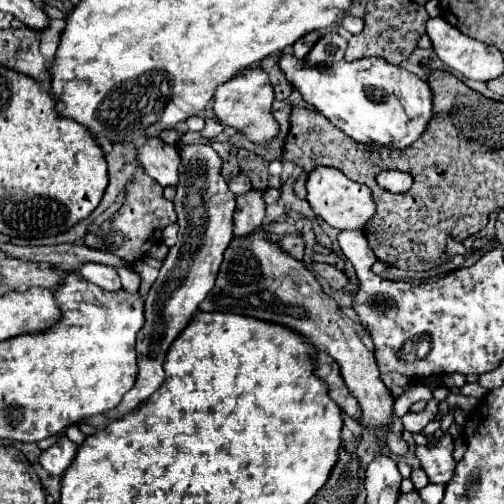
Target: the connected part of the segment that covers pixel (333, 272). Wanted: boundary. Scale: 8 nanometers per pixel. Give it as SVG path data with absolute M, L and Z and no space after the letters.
M312 263L312 271L314 271L314 275L324 277L330 283L330 287L334 287L334 289L342 289L348 281L348 277L340 269L326 265L326 263Z

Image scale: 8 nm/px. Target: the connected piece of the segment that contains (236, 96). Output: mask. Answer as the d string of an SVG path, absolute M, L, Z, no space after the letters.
M250 67L250 71L244 71L216 89L214 113L222 123L242 131L250 141L264 145L278 133L278 123L272 117L272 101L274 87L270 85L270 77L260 67Z

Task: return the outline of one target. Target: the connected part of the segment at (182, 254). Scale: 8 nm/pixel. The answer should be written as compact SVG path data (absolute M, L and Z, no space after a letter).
M182 145L182 167L180 181L176 187L176 213L178 213L178 241L170 249L168 257L160 267L160 275L150 287L148 299L144 303L144 325L136 335L136 353L138 353L138 379L134 387L124 395L120 407L106 413L108 417L122 417L132 411L136 405L148 399L164 381L162 363L166 359L168 347L178 337L178 333L190 323L198 305L206 299L208 291L214 287L224 251L232 241L232 213L234 213L234 195L230 193L226 181L220 175L222 159L210 145Z

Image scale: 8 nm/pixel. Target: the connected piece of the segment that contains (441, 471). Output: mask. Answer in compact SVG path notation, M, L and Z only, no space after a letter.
M448 429L442 431L442 437L434 445L420 445L416 447L416 457L422 463L422 469L426 471L430 483L442 483L446 485L452 475L456 461L452 457L454 443Z

